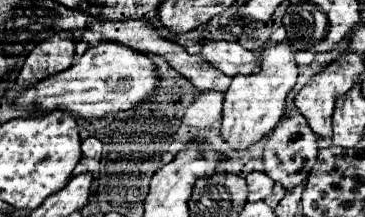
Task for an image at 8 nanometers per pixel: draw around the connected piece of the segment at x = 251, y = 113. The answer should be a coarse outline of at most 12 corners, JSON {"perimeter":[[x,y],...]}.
{"perimeter":[[289,40],[261,54],[235,76],[221,136],[231,150],[265,138],[297,82]]}

